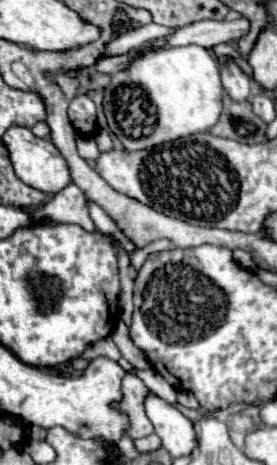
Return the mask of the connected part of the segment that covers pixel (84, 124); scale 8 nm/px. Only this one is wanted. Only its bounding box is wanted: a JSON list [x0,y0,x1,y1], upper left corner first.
[68,95,96,137]

